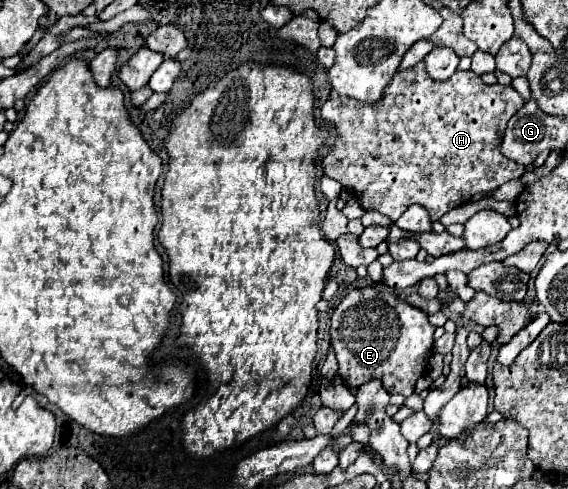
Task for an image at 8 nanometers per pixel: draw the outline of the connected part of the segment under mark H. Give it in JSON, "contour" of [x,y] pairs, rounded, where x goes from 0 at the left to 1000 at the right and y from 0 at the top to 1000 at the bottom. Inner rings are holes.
{"contour":[[[732,129],[725,141],[715,141],[715,145],[704,145],[690,157],[687,174],[680,178],[680,190],[673,198],[673,207],[662,207],[662,211],[651,211],[644,215],[641,207],[623,207],[623,202],[609,202],[609,198],[585,198],[577,202],[570,215],[567,215],[567,243],[574,243],[581,256],[585,256],[585,268],[588,268],[588,297],[585,297],[585,309],[563,329],[567,337],[567,350],[570,358],[592,366],[595,374],[602,374],[606,382],[613,382],[616,391],[623,391],[623,399],[630,403],[630,411],[637,415],[641,427],[658,427],[658,431],[669,431],[673,440],[683,440],[690,452],[701,452],[701,444],[729,415],[750,423],[754,440],[761,452],[771,452],[785,431],[813,419],[813,415],[824,415],[838,395],[856,395],[856,391],[866,391],[873,382],[880,382],[884,374],[898,370],[898,366],[912,366],[919,354],[923,354],[923,337],[912,337],[905,329],[898,329],[894,321],[887,321],[880,313],[880,292],[884,292],[884,272],[898,247],[898,239],[923,215],[919,198],[912,194],[912,186],[901,178],[901,174],[880,174],[880,170],[870,170],[870,174],[856,174],[849,170],[849,162],[835,149],[835,145],[803,145],[789,166],[761,166],[750,145],[746,145],[746,129]]]}

